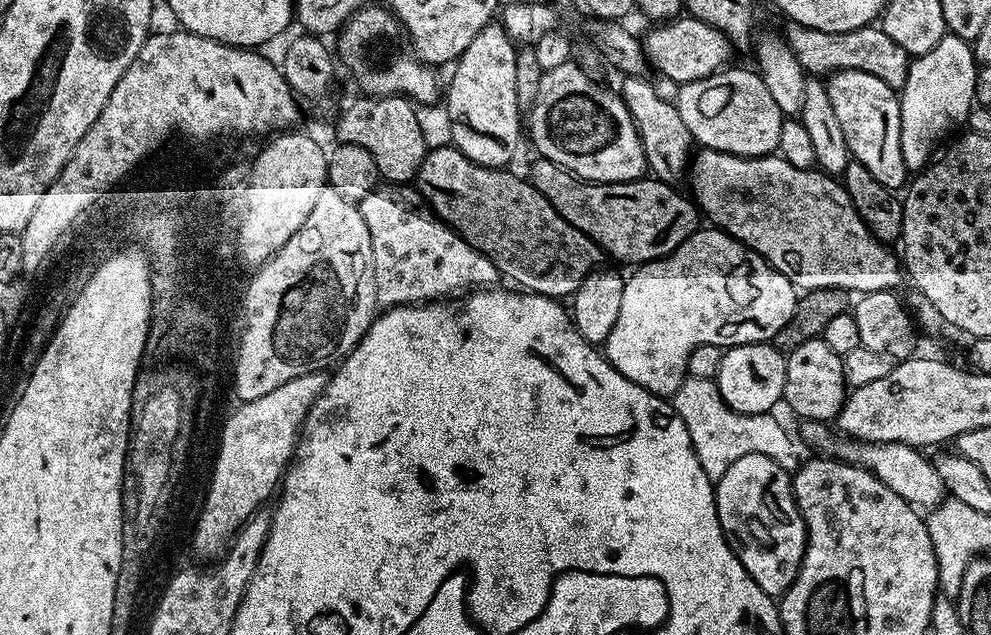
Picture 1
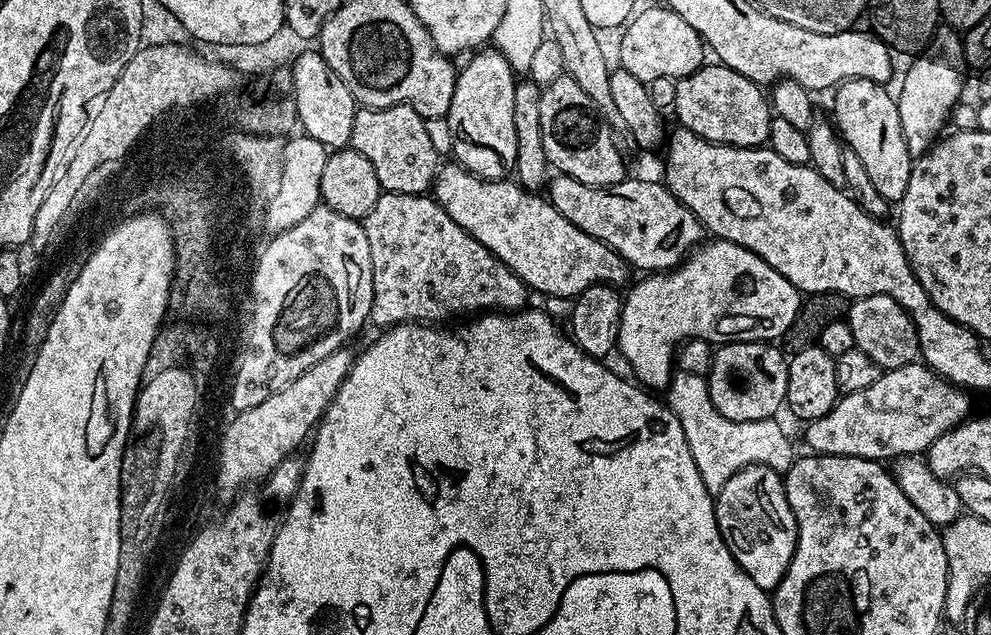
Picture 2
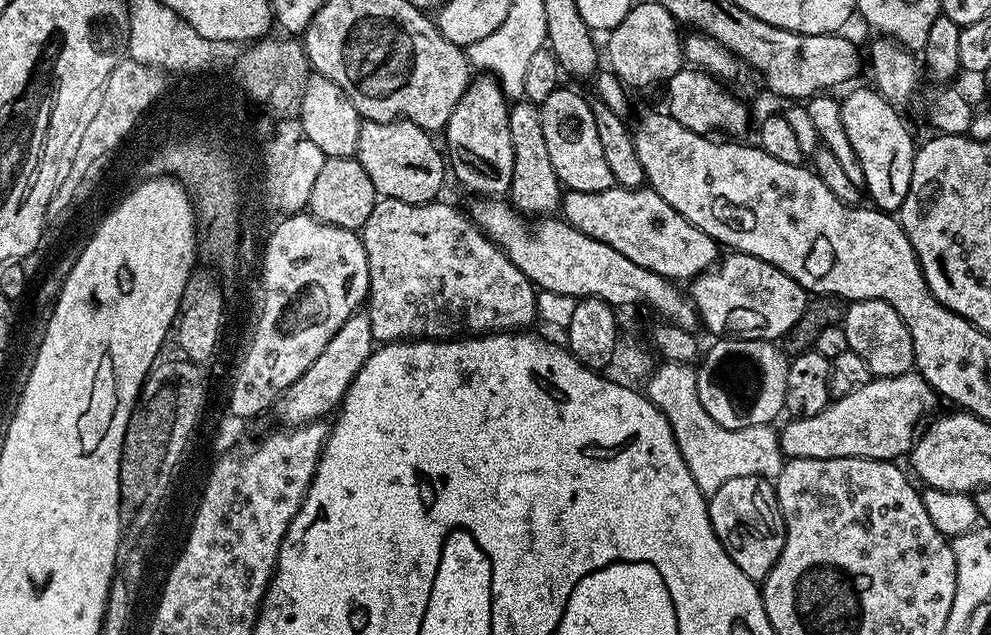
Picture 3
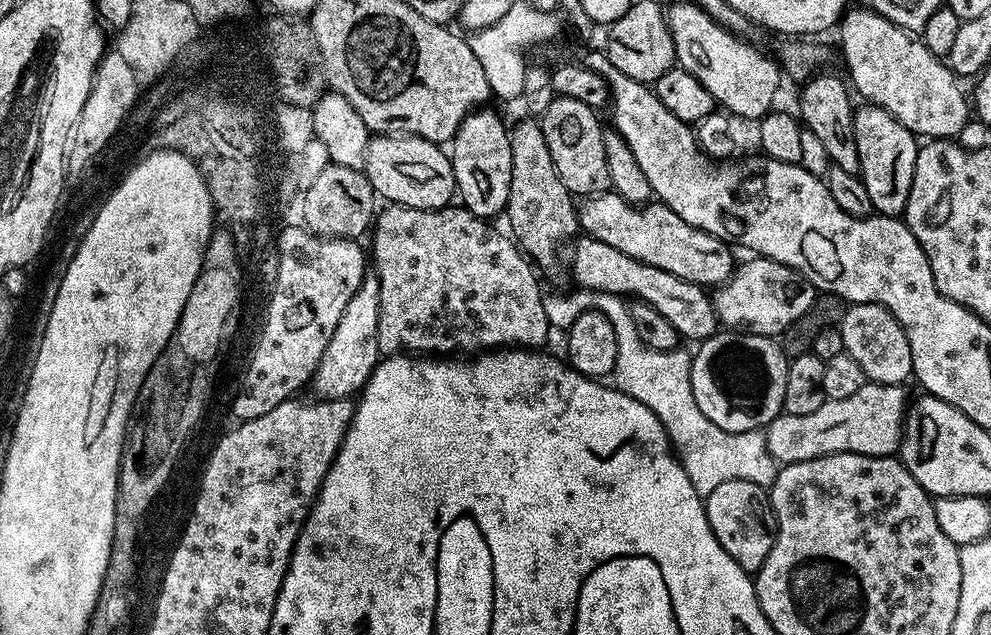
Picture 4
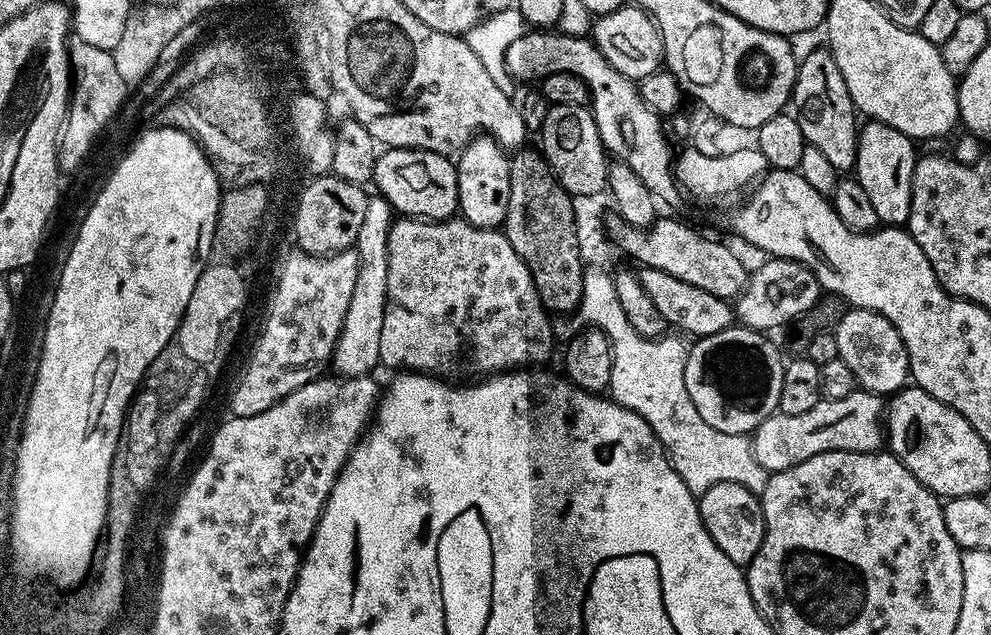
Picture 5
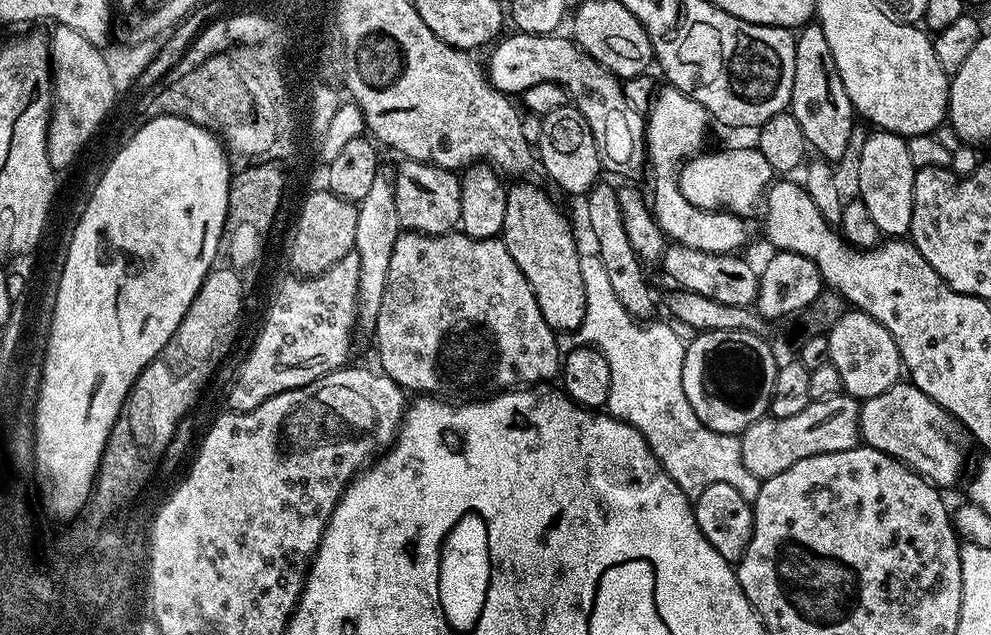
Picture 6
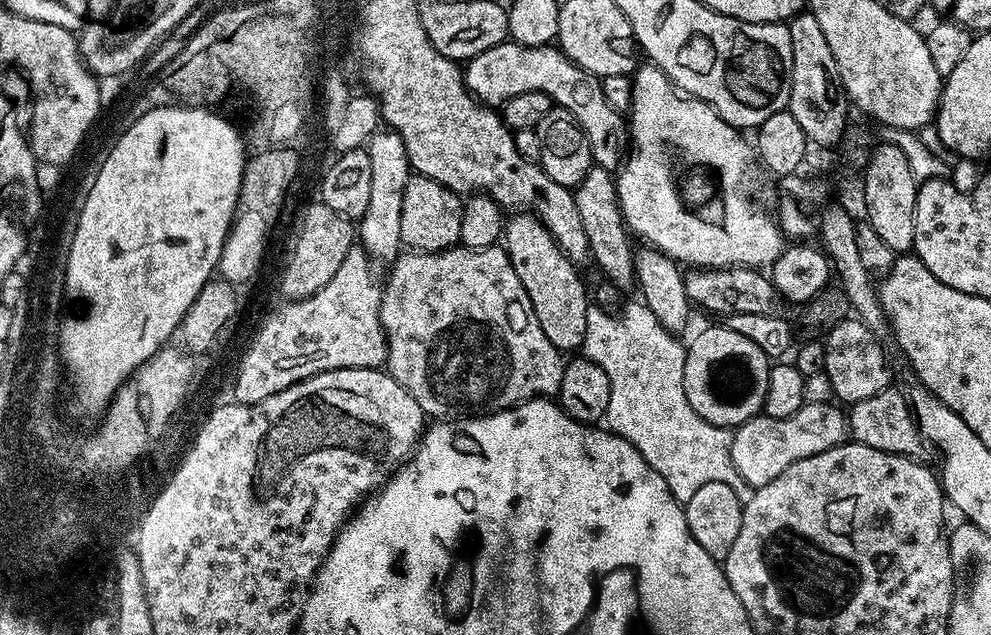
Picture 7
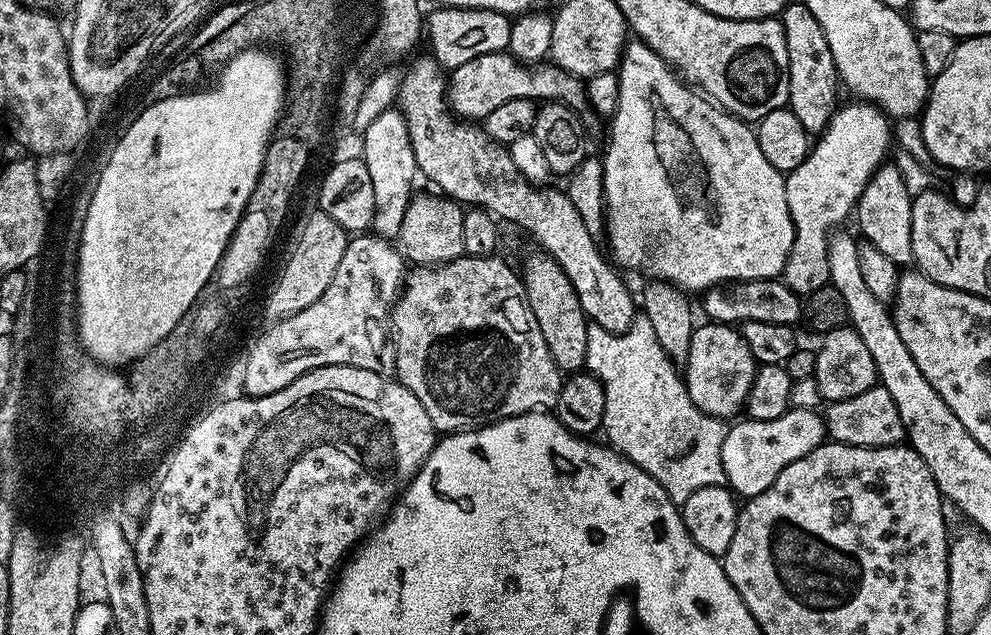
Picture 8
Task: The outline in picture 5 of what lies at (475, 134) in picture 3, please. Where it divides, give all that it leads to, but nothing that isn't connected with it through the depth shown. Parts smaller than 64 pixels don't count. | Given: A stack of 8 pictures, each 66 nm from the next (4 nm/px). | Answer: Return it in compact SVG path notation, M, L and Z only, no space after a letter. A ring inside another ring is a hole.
M481 134L460 149L455 165L460 195L459 215L479 228L499 229L506 218L506 210L512 207L509 153L497 140Z

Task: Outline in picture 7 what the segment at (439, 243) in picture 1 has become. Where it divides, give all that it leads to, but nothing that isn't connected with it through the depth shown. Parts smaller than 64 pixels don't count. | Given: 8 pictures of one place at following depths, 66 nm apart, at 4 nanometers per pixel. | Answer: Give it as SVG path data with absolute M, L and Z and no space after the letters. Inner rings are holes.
M453 246L443 248L440 252L405 251L391 261L392 268L386 272L382 287L384 293L380 299L380 321L384 327L384 337L388 340L387 371L418 402L425 417L436 420L459 420L466 416L488 416L491 412L501 412L503 408L513 408L523 400L552 398L560 391L565 357L556 349L554 342L546 338L546 333L534 314L534 306L530 306L530 294L526 294L526 286L518 282L518 274L514 274L514 266L510 262L503 247L465 248Z

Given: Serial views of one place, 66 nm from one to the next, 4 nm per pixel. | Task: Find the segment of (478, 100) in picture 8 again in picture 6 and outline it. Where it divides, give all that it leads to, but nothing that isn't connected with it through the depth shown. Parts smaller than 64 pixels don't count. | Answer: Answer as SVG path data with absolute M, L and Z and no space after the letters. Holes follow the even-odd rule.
M519 30L513 33L513 36L505 35L495 41L486 63L488 81L505 94L522 94L538 82L554 82L562 86L582 118L586 118L590 130L596 133L607 159L609 156L612 160L629 160L632 164L643 165L646 160L646 120L623 96L618 77L567 35L535 36Z

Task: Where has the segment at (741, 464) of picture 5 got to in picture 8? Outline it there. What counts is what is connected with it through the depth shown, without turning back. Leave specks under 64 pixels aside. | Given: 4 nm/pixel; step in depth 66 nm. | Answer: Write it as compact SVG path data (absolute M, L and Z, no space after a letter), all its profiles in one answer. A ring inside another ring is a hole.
M637 315L630 330L625 332L602 330L602 326L592 324L586 334L586 368L600 379L606 394L602 432L608 435L607 443L630 462L646 470L646 474L659 482L677 506L682 506L694 490L725 483L722 442L726 442L729 425L721 417L706 414L694 406L681 369L673 364L666 350L658 344L654 326L650 326L647 316Z

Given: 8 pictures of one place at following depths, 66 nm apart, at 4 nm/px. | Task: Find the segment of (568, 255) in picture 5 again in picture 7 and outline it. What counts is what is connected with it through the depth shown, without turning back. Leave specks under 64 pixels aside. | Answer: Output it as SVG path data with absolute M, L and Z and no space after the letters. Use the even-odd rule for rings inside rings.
M512 214L507 217L502 237L502 247L507 252L510 262L514 266L514 274L518 274L518 282L526 286L526 294L530 294L530 306L534 306L534 314L546 333L546 338L554 342L554 346L561 354L572 354L575 350L583 349L586 338L586 314L590 307L588 292L584 289L584 280L580 277L577 265L564 251L557 246L550 230L545 228L535 216L531 214Z

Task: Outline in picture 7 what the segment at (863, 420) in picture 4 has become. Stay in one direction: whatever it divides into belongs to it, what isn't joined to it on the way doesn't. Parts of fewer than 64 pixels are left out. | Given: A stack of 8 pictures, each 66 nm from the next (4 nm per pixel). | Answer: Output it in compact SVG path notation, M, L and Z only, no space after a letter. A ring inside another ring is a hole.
M805 402L790 418L770 418L763 414L752 416L739 425L732 434L732 461L734 470L751 488L774 482L786 466L794 466L802 458L822 454L834 446L845 443L849 435L846 412L835 403L809 404Z

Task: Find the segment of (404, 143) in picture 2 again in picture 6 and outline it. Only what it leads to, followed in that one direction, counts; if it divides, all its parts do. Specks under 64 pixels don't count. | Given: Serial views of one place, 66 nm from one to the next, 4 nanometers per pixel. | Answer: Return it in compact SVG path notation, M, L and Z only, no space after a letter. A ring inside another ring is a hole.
M407 158L394 171L396 205L401 229L421 232L427 236L440 236L459 225L462 202L460 201L461 177L455 171L439 168L426 162Z

